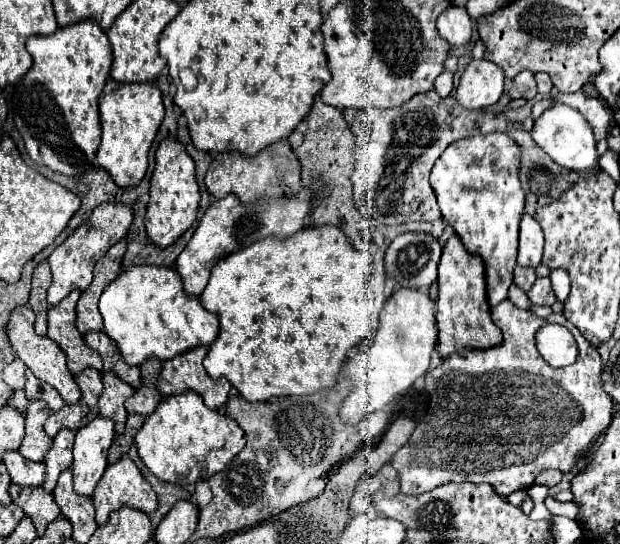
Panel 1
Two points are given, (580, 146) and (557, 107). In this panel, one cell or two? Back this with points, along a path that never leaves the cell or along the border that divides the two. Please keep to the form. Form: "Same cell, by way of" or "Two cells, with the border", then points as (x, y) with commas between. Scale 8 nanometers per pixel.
Same cell, by way of (575, 127)

